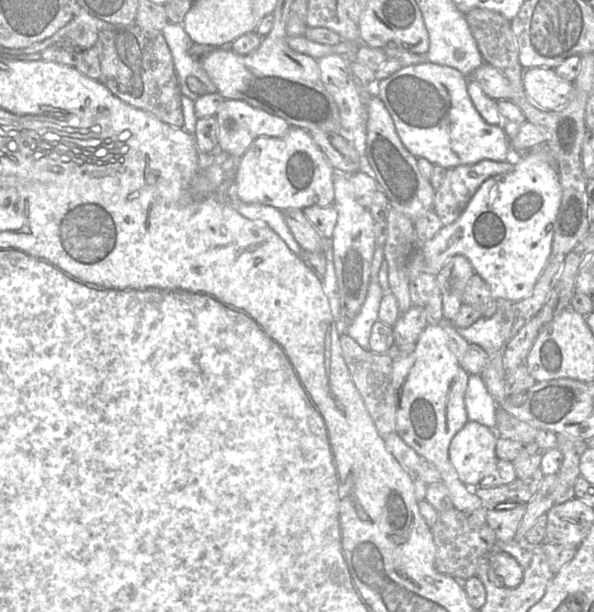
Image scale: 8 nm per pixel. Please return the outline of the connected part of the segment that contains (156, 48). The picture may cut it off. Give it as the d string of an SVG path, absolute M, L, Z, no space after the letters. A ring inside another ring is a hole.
M134 22L114 25L99 32L93 46L98 51L101 73L98 81L128 105L148 112L162 122L182 127L184 114L171 50L162 32L147 31Z

